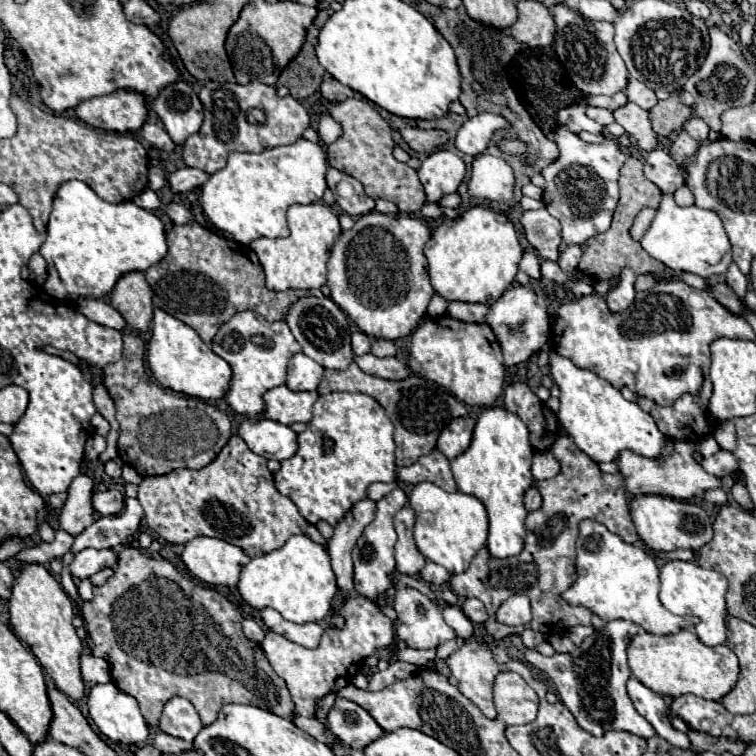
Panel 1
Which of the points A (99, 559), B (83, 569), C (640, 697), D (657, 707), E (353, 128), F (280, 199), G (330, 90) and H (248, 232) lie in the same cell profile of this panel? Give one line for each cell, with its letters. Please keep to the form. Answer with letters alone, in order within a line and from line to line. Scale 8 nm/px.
A B
C D
E
F H
G

